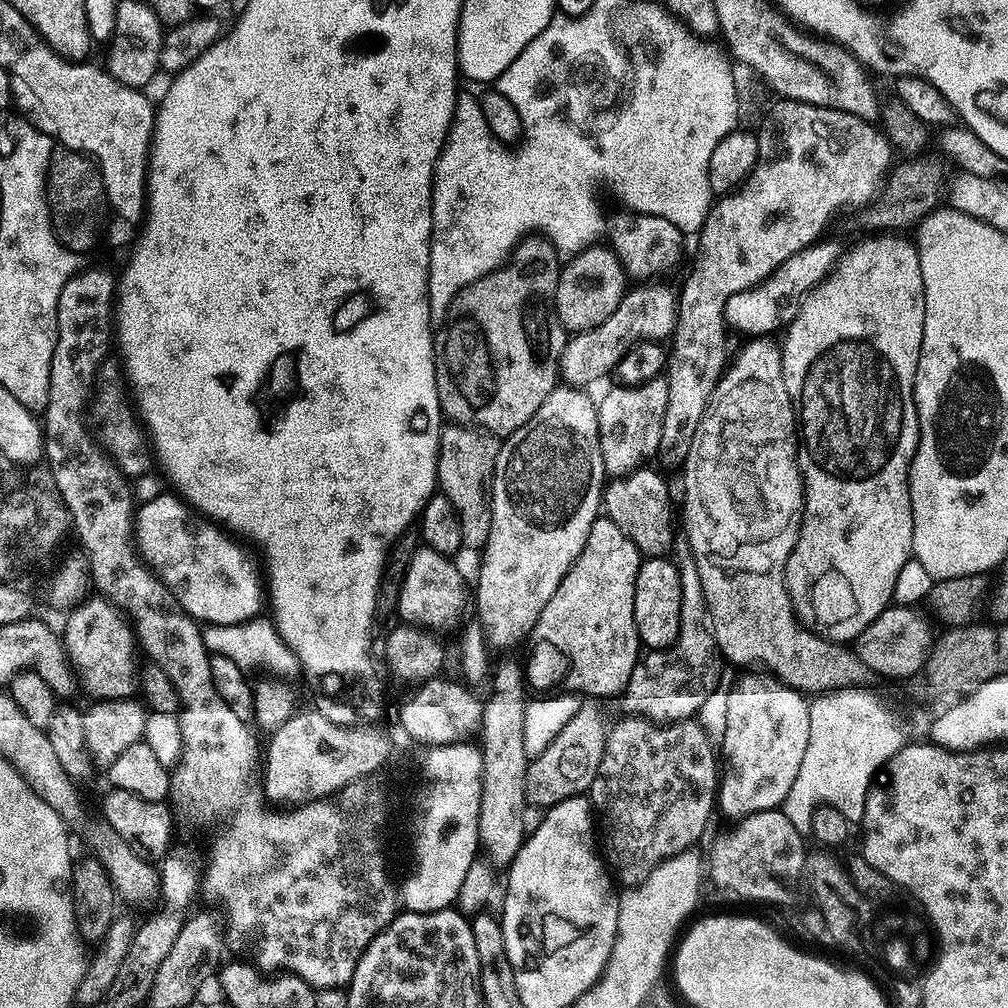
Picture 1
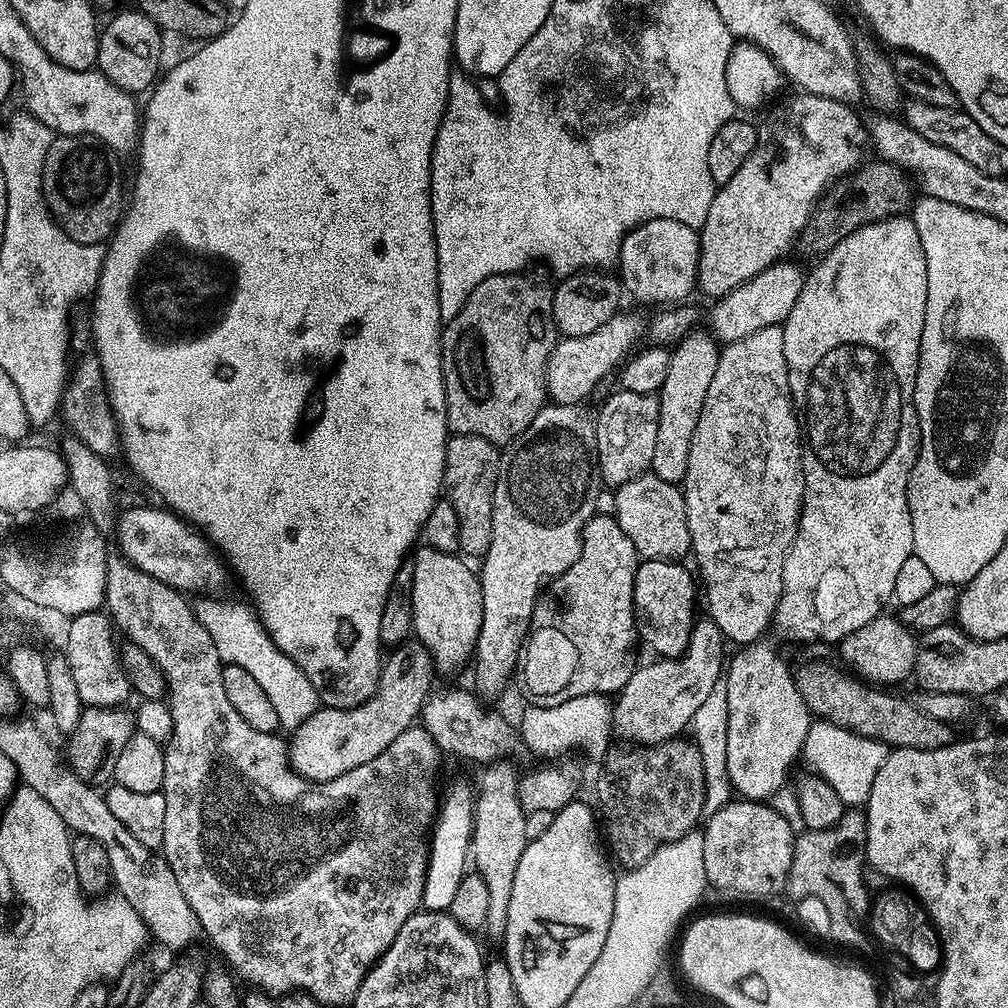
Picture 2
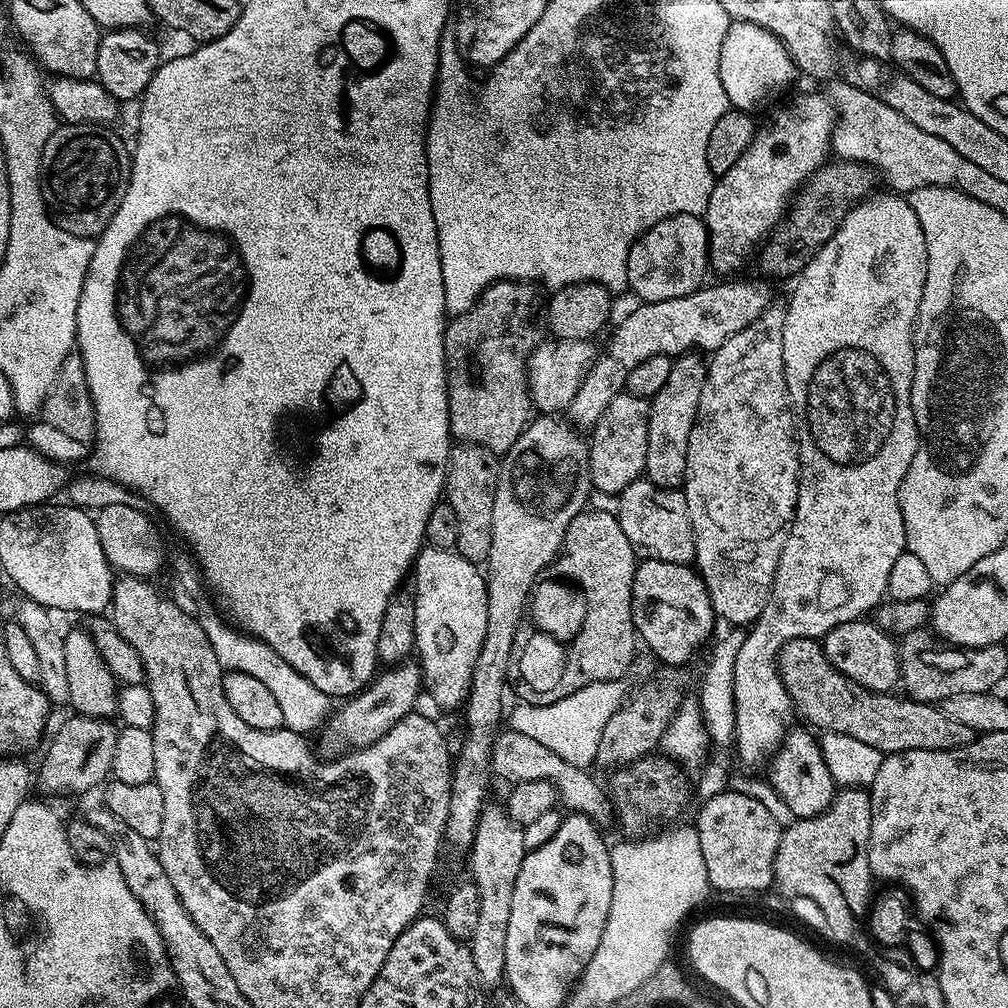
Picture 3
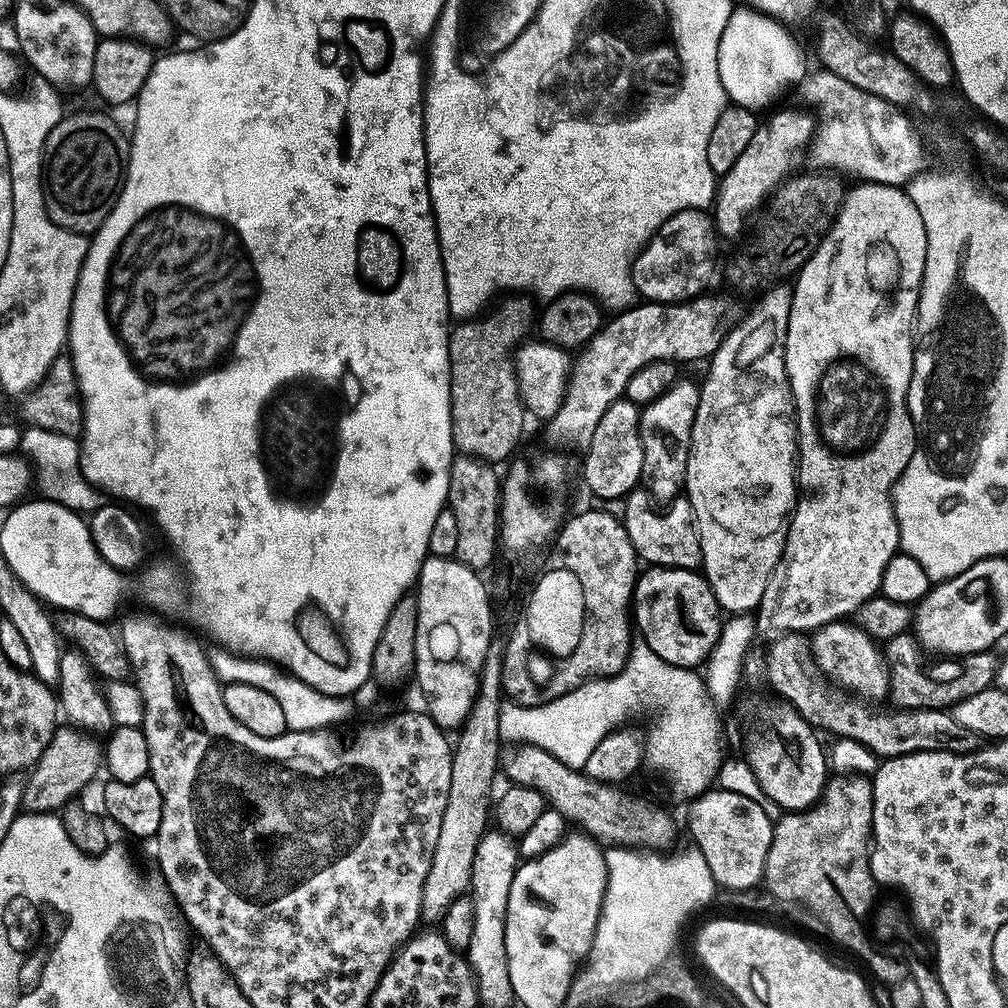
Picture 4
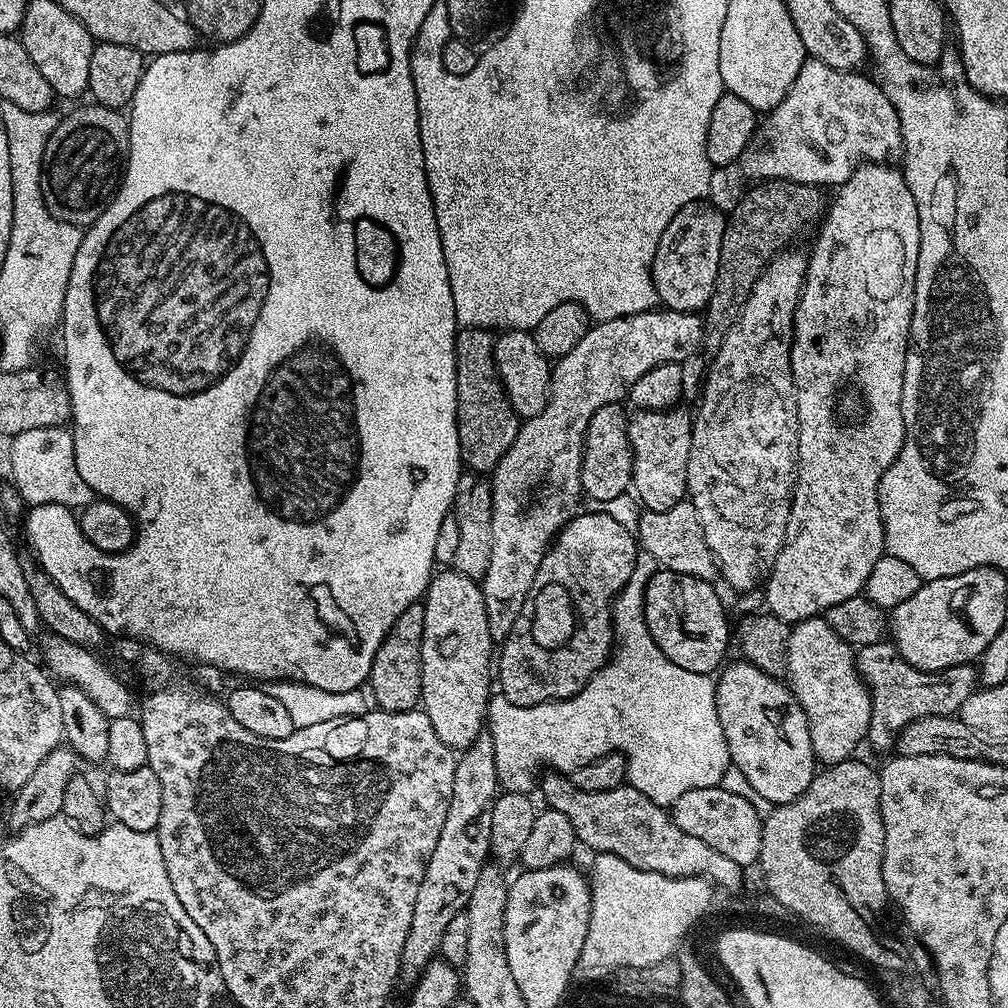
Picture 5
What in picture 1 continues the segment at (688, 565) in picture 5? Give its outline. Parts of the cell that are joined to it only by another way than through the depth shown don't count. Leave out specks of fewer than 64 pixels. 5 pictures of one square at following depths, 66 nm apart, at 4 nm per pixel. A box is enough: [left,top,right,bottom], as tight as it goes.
[602,466,678,558]

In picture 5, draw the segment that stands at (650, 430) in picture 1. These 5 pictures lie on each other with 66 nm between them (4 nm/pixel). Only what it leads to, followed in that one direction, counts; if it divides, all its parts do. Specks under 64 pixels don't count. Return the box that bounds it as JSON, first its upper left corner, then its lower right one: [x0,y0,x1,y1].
[580,404,632,502]

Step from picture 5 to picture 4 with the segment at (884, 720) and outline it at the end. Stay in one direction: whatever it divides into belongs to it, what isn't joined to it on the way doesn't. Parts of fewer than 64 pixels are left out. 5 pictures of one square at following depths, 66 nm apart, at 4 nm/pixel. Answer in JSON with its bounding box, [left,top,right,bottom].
[886,635,996,709]

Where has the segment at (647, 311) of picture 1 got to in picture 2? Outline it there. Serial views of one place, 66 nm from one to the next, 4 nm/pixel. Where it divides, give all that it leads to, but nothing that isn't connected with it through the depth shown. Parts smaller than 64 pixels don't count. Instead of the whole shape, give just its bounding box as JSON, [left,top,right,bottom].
[548,311,646,405]

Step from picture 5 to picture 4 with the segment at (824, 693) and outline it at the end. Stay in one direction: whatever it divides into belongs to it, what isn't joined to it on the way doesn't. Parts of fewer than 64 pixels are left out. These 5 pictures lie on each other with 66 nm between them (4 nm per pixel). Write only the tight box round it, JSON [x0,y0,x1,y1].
[810,622,890,702]

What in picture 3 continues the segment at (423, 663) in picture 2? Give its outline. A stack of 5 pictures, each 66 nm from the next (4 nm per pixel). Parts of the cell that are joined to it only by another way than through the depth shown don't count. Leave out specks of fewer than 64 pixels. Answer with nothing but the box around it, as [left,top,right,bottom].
[322,658,424,754]

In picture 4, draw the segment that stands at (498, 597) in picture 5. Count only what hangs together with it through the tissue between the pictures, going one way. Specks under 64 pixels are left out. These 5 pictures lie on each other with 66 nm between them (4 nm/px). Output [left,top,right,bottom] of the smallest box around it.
[544,294,726,454]

